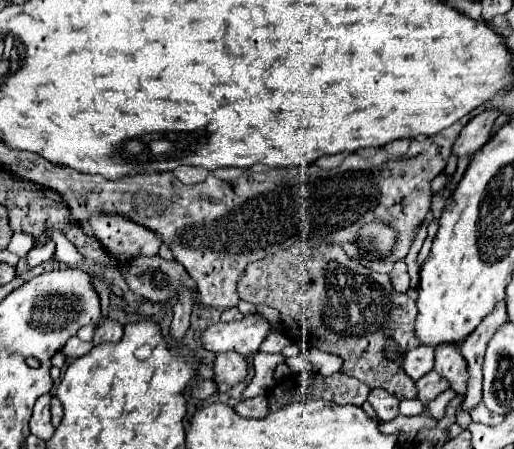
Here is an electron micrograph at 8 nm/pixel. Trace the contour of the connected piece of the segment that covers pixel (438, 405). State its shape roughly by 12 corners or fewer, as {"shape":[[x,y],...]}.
{"shape":[[451,388],[427,406],[432,417],[441,420],[451,399],[457,394]]}

